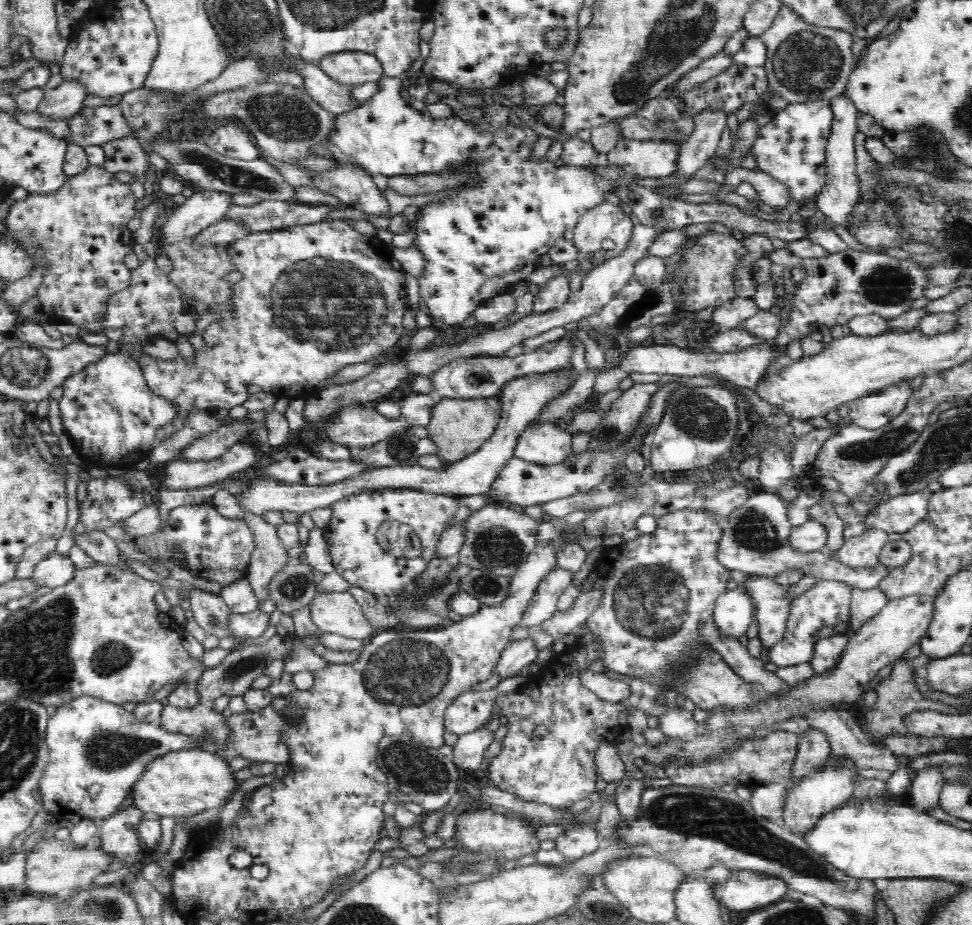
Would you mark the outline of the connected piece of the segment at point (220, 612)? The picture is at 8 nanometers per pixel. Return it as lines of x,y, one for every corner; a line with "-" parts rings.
192,588
188,594
194,620
202,629
219,639
229,636
227,623
231,614
226,601
219,594

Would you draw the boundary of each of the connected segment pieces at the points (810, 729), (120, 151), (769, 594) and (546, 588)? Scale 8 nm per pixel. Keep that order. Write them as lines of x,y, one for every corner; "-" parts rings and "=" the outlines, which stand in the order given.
804,726
799,736
797,755
792,769
792,781
800,781
818,768
822,768
832,752
827,734
813,726
=
121,137
100,146
106,156
103,165
106,171
114,174
128,172
144,181
144,172
148,170
149,158
136,137
=
746,574
742,584
753,600
759,640
767,651
784,637
792,602
799,596
790,591
790,585
778,584
774,577
=
558,565
554,566
554,570
550,570
546,576
543,576
530,600
528,609
524,612
521,626
535,630
539,625
548,621
554,612
557,612
558,598
570,586
572,577
573,574
569,570

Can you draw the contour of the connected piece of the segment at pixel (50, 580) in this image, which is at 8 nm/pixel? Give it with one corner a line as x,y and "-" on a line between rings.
54,551
48,558
34,566
34,572
32,572
30,579
32,579
32,583
36,583
39,587
47,586
55,589
68,584
72,580
74,566
74,563
67,556

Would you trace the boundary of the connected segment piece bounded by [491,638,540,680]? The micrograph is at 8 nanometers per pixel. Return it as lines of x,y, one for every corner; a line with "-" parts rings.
530,638
517,642
512,641
498,658
491,676
500,677
501,680
516,677
524,666
536,661
539,651

